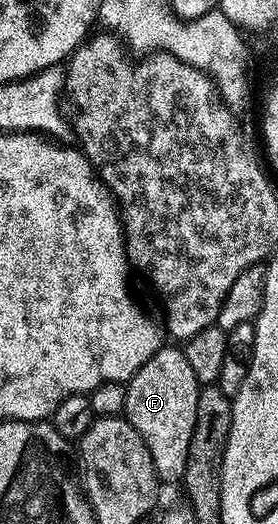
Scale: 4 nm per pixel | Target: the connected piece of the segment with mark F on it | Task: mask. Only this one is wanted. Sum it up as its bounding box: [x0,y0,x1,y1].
[123,347,201,485]

